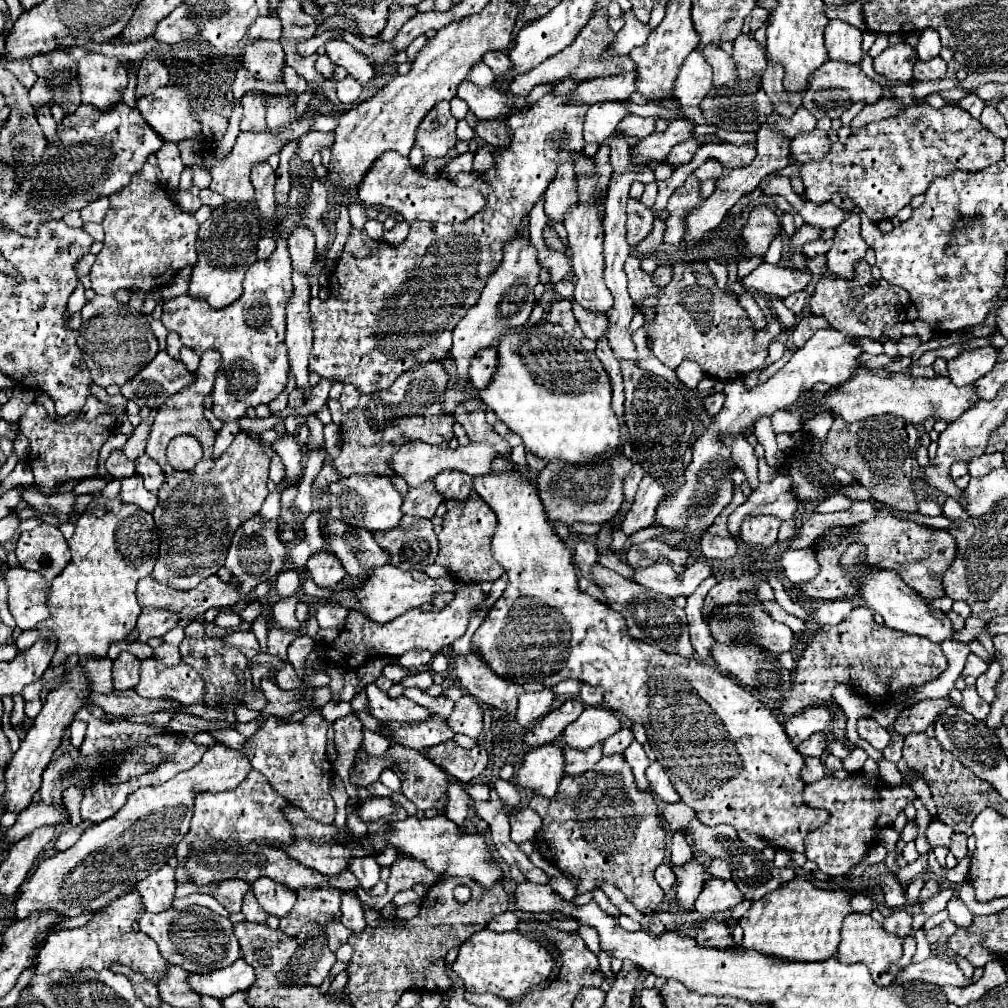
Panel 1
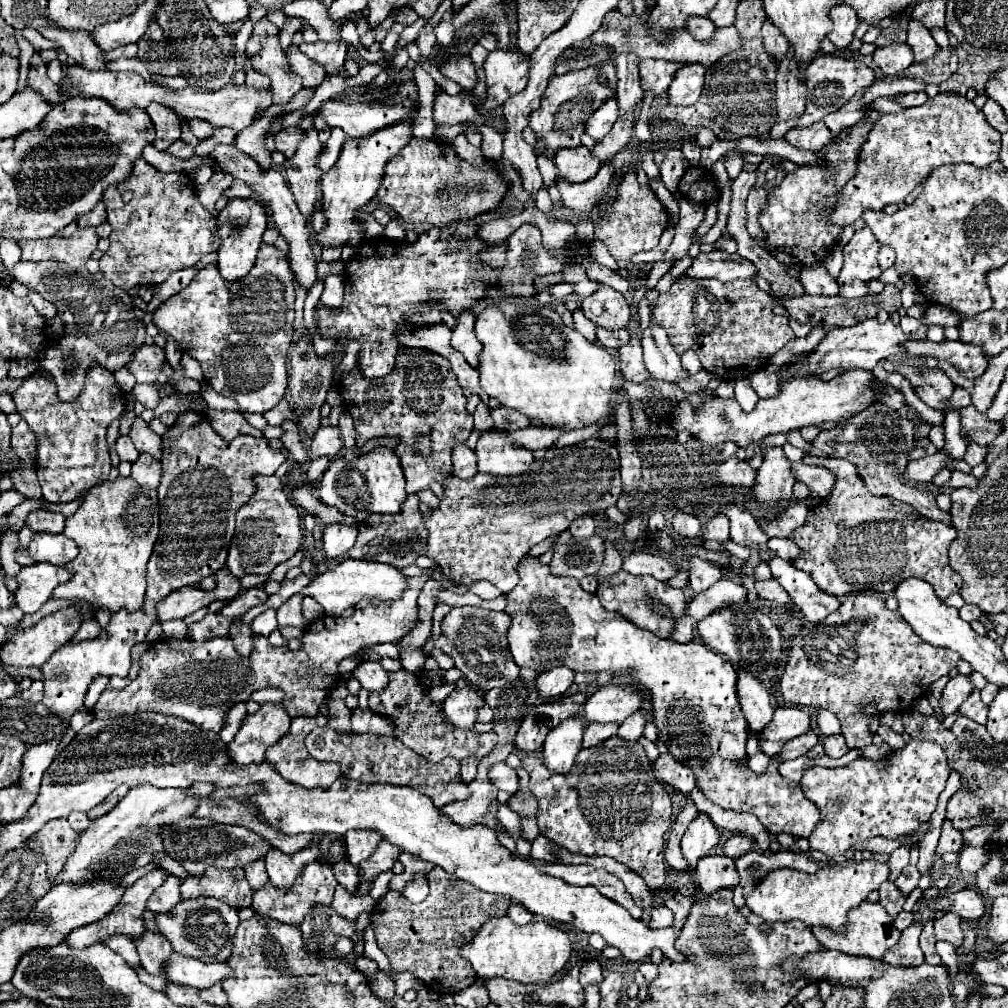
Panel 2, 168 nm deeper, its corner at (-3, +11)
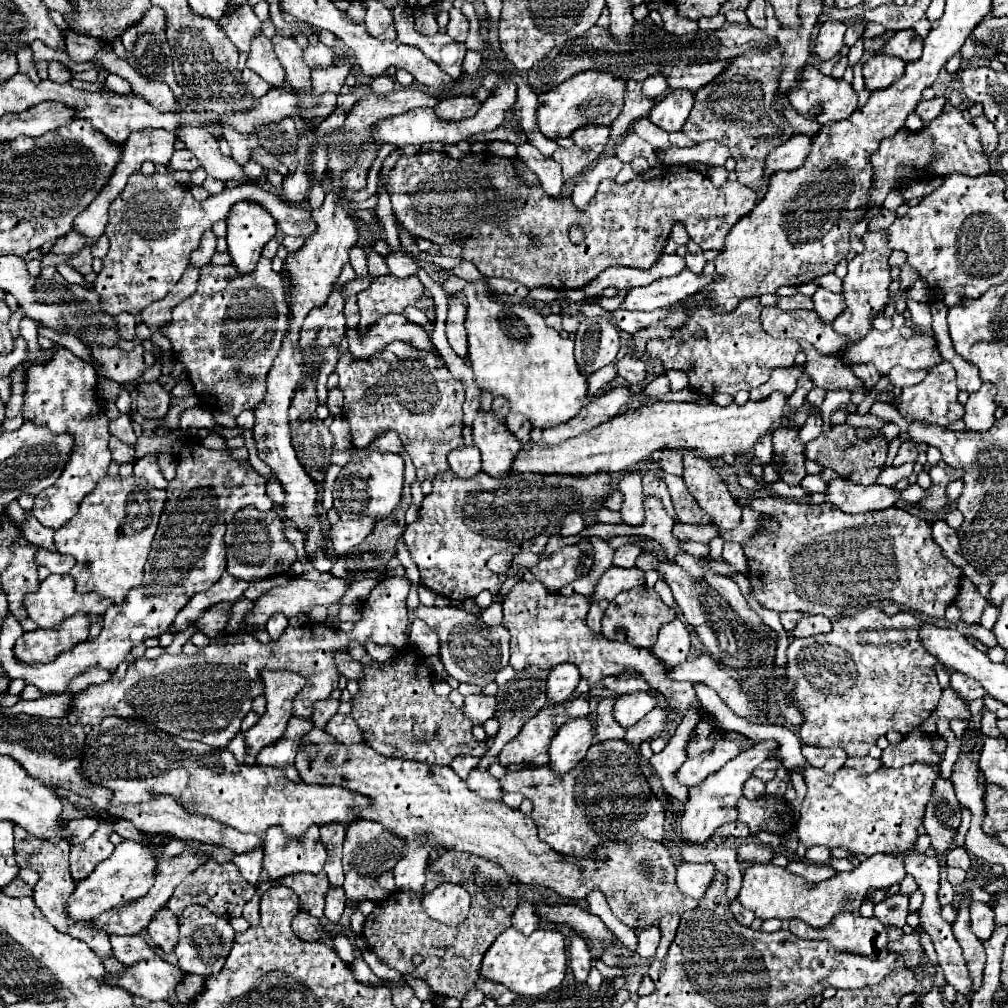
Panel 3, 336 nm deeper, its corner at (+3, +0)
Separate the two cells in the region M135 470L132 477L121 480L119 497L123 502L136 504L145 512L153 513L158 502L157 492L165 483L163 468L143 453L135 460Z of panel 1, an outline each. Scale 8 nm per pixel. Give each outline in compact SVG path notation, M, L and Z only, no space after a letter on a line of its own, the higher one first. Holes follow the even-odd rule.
M143 453L135 460L135 470L143 478L145 488L157 495L160 487L165 483L163 468L153 458Z
M135 473L132 477L124 478L121 481L120 499L123 502L140 506L145 512L153 513L158 497L145 488L141 475Z

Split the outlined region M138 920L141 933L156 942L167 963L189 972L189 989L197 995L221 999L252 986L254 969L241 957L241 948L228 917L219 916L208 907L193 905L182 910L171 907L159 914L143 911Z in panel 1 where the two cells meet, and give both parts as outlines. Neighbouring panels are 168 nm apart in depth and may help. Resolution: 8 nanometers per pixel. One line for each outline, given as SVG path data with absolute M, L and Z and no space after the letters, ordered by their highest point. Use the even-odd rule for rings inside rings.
M193 905L182 910L171 907L159 914L143 911L138 920L141 933L156 942L167 963L175 964L189 974L215 972L231 966L241 957L241 948L231 920L211 912L208 907Z
M242 957L227 968L206 974L189 974L188 986L201 997L221 999L248 990L255 979L254 969Z

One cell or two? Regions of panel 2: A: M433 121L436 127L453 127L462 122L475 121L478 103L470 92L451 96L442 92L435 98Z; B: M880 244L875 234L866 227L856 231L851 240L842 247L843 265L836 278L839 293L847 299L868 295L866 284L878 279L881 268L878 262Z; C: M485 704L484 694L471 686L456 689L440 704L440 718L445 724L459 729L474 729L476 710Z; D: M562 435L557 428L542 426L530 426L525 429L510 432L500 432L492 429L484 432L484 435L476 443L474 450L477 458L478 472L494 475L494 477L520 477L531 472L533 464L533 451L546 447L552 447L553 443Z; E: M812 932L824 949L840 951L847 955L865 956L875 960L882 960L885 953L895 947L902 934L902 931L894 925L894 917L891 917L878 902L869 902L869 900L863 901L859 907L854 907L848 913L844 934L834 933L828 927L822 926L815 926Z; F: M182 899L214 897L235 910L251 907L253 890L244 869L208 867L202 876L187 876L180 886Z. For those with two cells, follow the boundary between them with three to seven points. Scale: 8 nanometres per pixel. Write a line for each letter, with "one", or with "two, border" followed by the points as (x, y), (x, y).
A: one
B: one
C: one
D: two, border (504, 433), (518, 443), (532, 452)
E: one
F: one

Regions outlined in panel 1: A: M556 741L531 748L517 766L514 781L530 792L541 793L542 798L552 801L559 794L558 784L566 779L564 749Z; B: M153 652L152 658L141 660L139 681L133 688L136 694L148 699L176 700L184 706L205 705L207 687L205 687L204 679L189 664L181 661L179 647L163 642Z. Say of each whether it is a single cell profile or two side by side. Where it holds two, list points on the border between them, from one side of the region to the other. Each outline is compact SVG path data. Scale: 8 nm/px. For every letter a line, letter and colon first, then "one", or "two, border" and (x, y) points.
A: one
B: two, border (153, 657), (155, 656), (164, 664), (174, 664), (181, 661)

